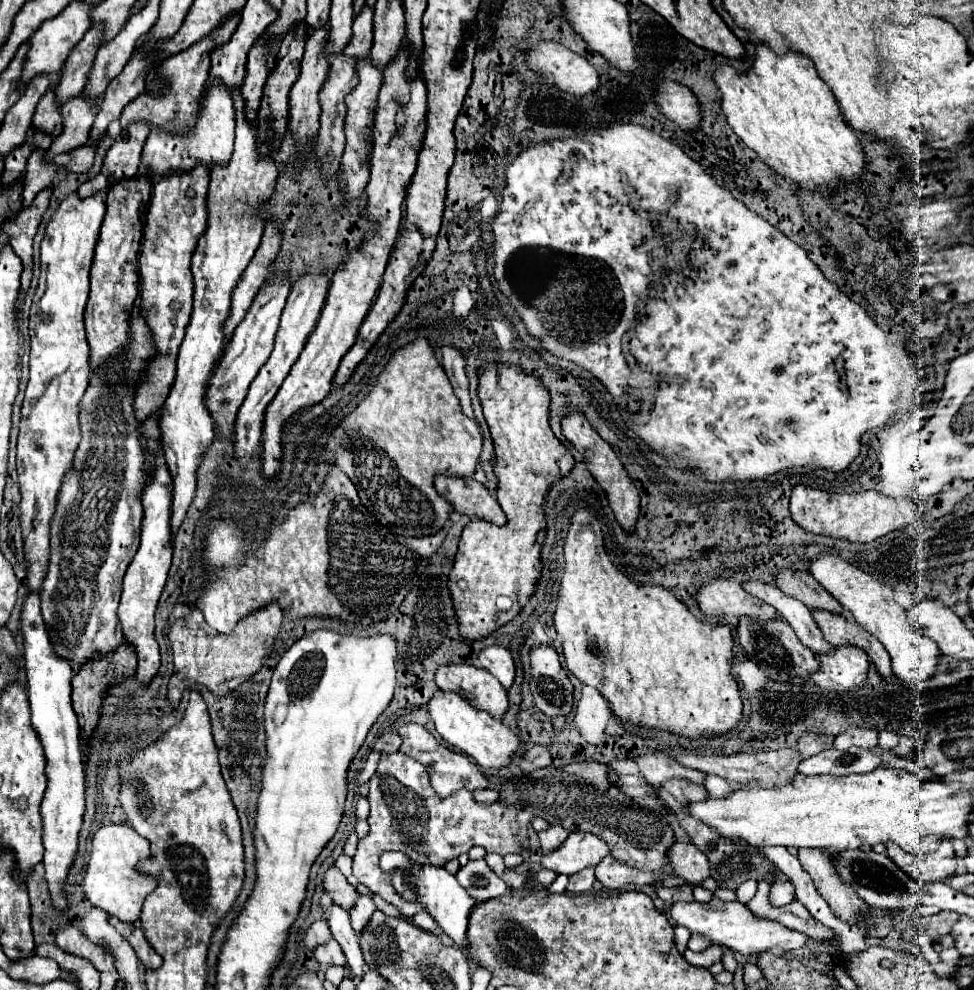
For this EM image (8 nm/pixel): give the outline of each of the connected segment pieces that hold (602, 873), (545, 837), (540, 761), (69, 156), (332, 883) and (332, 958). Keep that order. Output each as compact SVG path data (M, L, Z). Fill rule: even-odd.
M606 856L598 866L596 866L596 880L608 888L608 890L622 890L626 886L646 886L656 880L664 878L664 872L642 872L642 870L632 870L630 866L620 864L618 860L614 862L612 856Z
M554 824L554 826L550 826L548 830L538 832L538 836L540 836L542 852L544 852L544 854L550 854L550 850L562 846L562 842L568 838L568 832L566 832L566 828L562 828L560 824Z
M534 746L524 754L524 760L530 760L532 764L536 764L538 768L546 768L552 764L552 756L548 752L546 746Z
M80 146L72 152L66 152L66 154L58 154L54 158L54 164L56 166L62 166L66 168L68 172L74 172L74 174L82 174L82 172L88 172L94 164L94 154L96 154L96 148L94 146Z
M336 866L328 868L328 872L326 872L326 876L324 876L324 890L330 894L332 902L342 906L344 910L350 910L356 904L358 892L354 890L354 886L348 884L346 876Z
M330 940L324 946L318 946L314 956L322 966L346 966L346 958L344 958L342 948L336 940Z

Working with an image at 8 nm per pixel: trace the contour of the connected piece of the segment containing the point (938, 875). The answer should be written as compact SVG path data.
M942 840L940 848L934 854L926 854L922 860L900 850L898 844L886 842L886 856L910 878L930 884L944 882L956 874L956 856L950 840Z

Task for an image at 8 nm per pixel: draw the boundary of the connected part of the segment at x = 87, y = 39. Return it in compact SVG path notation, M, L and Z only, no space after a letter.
M94 24L84 34L82 42L74 46L70 58L66 58L58 78L58 86L54 86L54 94L58 94L58 106L62 106L64 102L68 102L70 98L78 96L84 90L86 76L96 58L100 40L102 40L102 24Z

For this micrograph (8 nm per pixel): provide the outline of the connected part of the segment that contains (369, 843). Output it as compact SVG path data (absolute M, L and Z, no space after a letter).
M402 752L382 754L376 774L370 778L368 800L370 832L358 842L352 874L374 894L398 906L404 916L414 916L416 912L422 912L424 906L420 902L400 900L390 882L390 874L380 870L382 852L402 852L418 866L444 866L474 846L482 846L486 852L496 852L500 856L520 854L528 848L526 826L518 824L516 810L512 806L502 806L502 802L490 806L478 804L470 790L458 790L450 794L450 798L438 798L430 786L426 768Z

